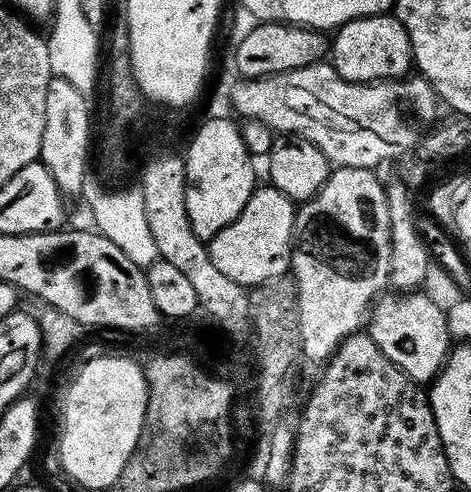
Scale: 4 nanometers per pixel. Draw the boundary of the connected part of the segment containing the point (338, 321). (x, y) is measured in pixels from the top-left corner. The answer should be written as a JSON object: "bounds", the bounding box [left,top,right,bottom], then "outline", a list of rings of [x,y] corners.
{"bounds":[290,166,391,363],"outline":[[[340,166],[332,169],[331,175],[321,184],[321,188],[310,200],[302,203],[295,212],[295,236],[291,248],[290,273],[295,273],[294,296],[295,305],[299,308],[299,341],[301,343],[301,354],[311,362],[326,363],[327,359],[339,349],[344,338],[356,333],[364,325],[369,314],[369,307],[380,297],[381,292],[386,291],[391,276],[391,225],[389,224],[389,206],[387,204],[387,191],[384,183],[379,183],[379,178],[374,169],[349,168]]]}

